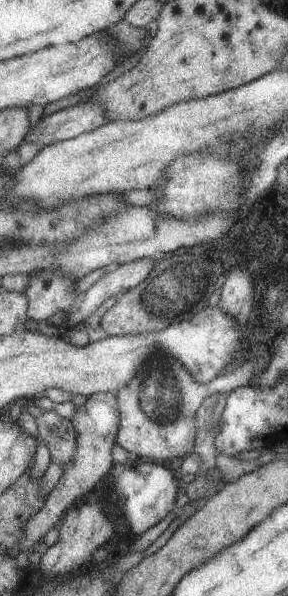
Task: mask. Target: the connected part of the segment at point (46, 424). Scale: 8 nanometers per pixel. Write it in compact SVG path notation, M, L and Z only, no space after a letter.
M53 409L44 411L34 420L39 440L46 443L51 461L60 463L63 469L76 448L76 433L71 420L58 416Z

